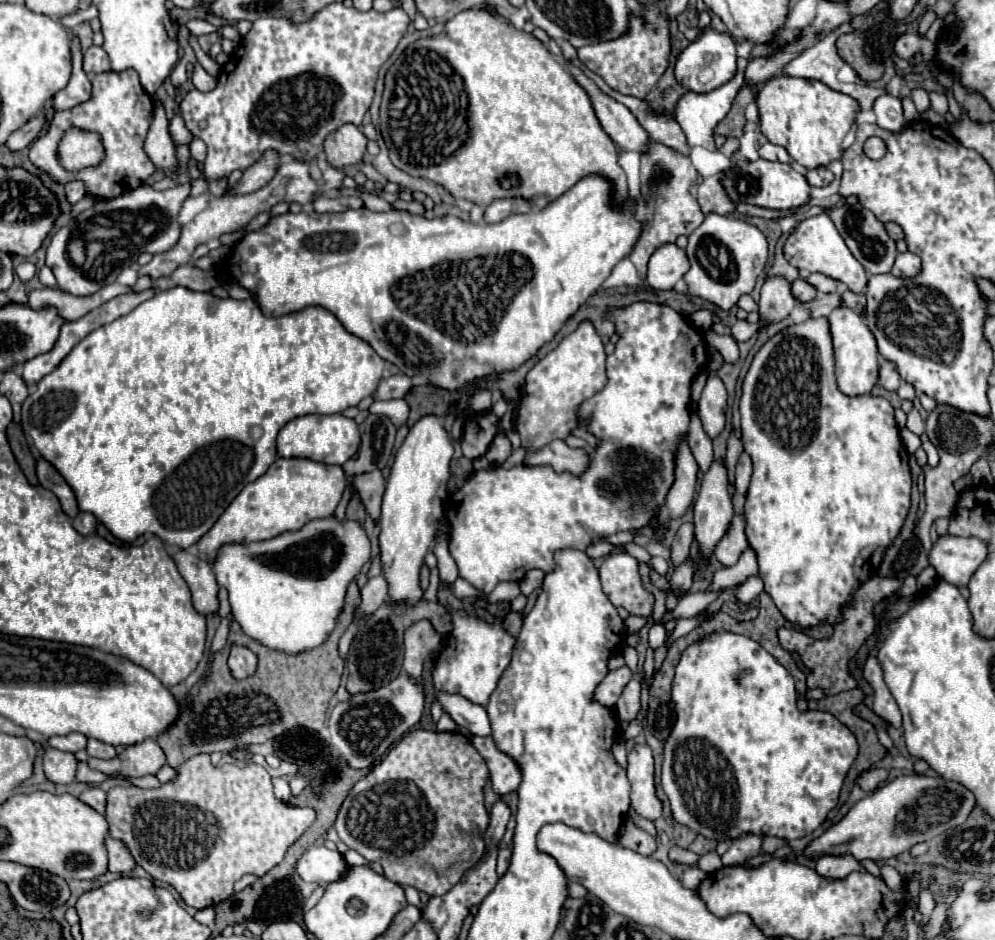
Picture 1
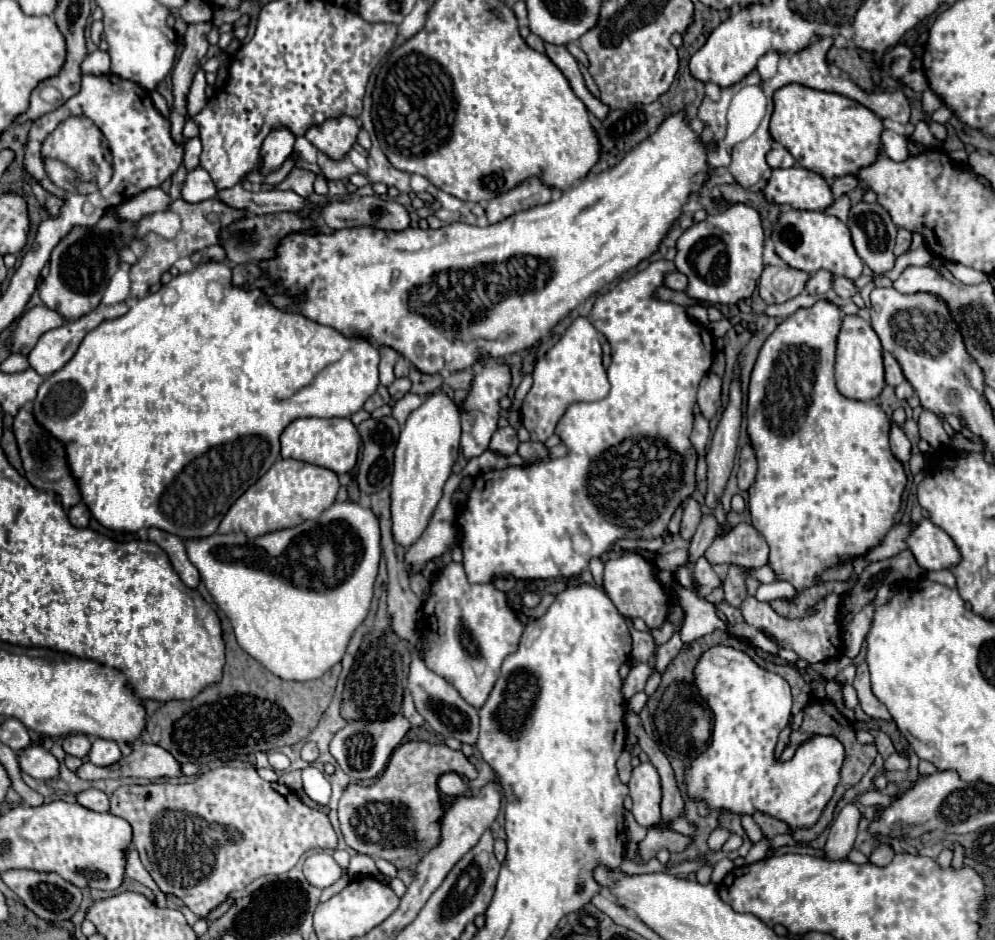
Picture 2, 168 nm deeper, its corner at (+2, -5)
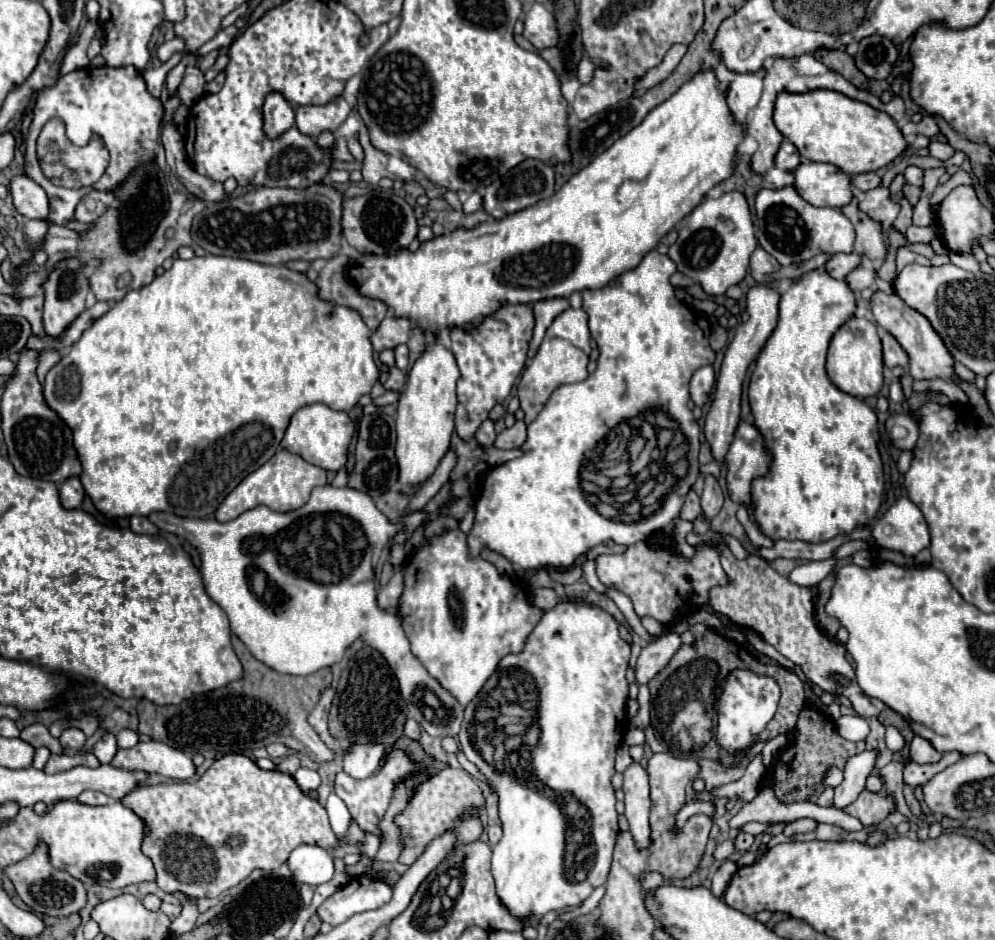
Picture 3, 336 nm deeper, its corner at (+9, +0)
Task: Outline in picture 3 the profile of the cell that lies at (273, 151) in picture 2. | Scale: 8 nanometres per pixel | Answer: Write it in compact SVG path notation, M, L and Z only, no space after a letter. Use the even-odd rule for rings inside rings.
M270 93L264 101L264 133L268 139L278 139L294 127L294 111L280 93Z

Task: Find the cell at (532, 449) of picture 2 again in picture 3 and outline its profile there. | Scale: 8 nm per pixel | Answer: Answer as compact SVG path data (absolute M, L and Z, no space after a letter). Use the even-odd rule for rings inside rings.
M516 421L514 427L504 429L504 431L496 437L494 447L498 447L498 449L516 449L516 447L520 447L524 441L526 441L526 425L524 425L522 421Z

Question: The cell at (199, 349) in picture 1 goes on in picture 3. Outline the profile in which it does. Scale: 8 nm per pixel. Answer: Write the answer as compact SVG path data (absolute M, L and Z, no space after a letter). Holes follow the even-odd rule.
M204 255L190 261L176 259L174 265L164 271L164 275L156 277L150 285L138 291L128 291L128 295L120 303L116 303L106 315L96 319L92 327L82 333L80 341L76 341L60 359L60 363L56 363L48 371L44 381L44 401L72 429L74 447L82 463L80 481L86 489L86 495L104 517L148 517L152 511L168 511L180 517L202 519L212 515L220 507L220 503L240 483L240 479L256 471L278 451L282 435L296 409L312 403L324 403L334 411L350 411L352 407L356 407L362 395L370 393L376 379L378 365L372 357L370 329L364 325L356 311L320 301L316 297L316 285L310 283L302 273L290 271L284 265L262 265L222 255ZM330 309L336 309L334 315L328 315ZM150 439L158 441L150 443Z

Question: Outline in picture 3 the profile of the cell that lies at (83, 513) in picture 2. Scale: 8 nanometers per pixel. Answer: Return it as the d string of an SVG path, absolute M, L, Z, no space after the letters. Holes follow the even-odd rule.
M72 477L60 485L60 501L64 509L80 509L86 493L78 477Z

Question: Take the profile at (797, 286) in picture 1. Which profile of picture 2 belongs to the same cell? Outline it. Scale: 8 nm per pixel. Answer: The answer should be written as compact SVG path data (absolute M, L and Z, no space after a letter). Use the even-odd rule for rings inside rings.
M819 270L813 274L813 278L807 282L807 290L811 294L825 294L833 288L833 274L829 270Z

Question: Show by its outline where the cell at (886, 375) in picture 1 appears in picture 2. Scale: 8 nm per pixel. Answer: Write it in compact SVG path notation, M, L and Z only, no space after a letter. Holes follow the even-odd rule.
M885 352L883 360L885 360L885 382L889 386L899 386L905 380L905 376L903 376L903 370L901 370L897 358L891 352Z

